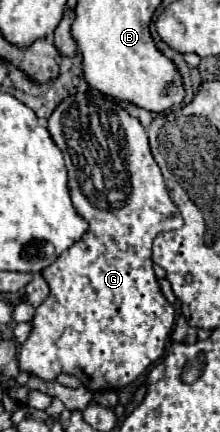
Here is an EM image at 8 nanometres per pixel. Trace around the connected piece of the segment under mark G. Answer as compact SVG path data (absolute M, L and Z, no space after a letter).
M88 90L86 106L86 94L68 96L50 116L48 132L64 154L74 210L90 226L88 234L80 242L62 252L52 266L40 272L50 286L50 294L36 308L36 314L30 320L32 330L18 354L20 370L44 380L54 380L62 372L72 374L90 392L104 388L118 390L132 384L164 354L166 338L174 326L174 308L164 298L154 274L150 246L160 232L180 228L182 214L170 200L162 172L152 158L146 128L112 98L96 90Z

